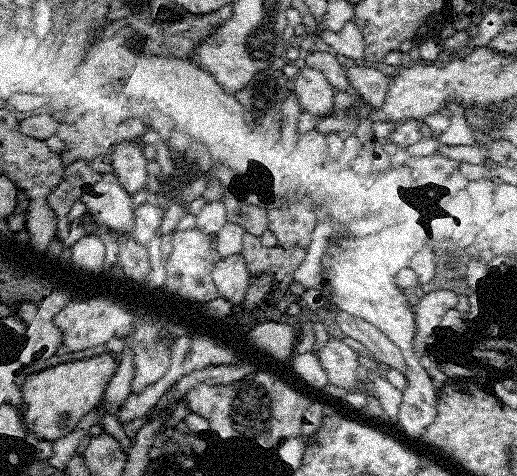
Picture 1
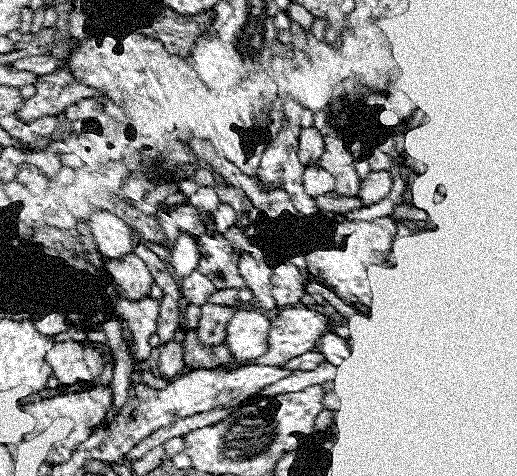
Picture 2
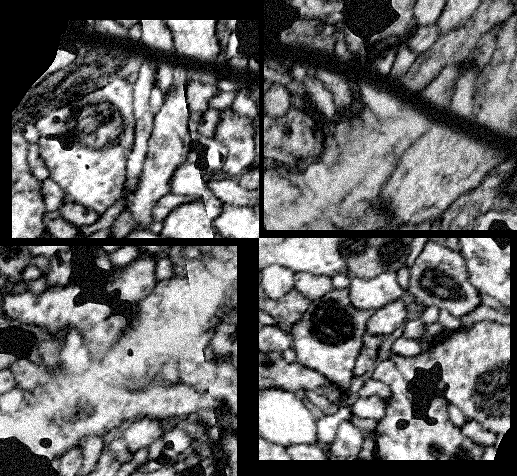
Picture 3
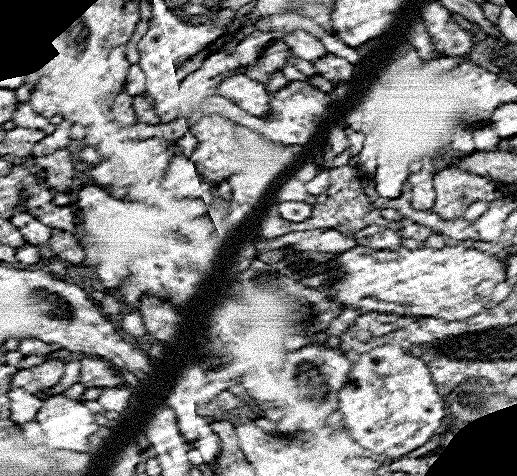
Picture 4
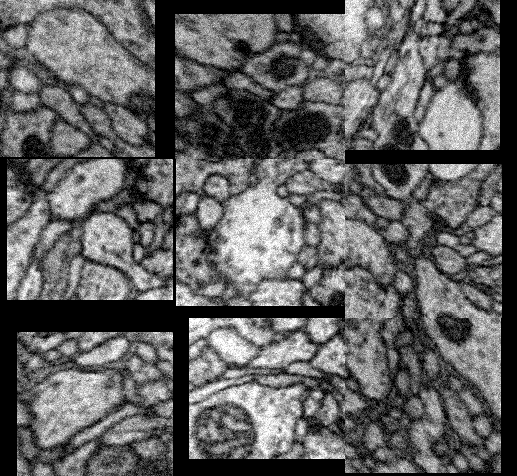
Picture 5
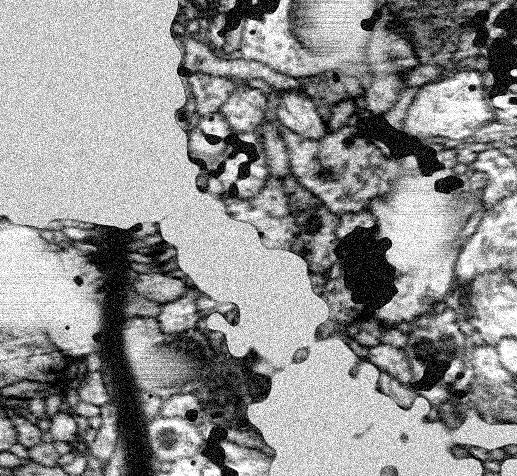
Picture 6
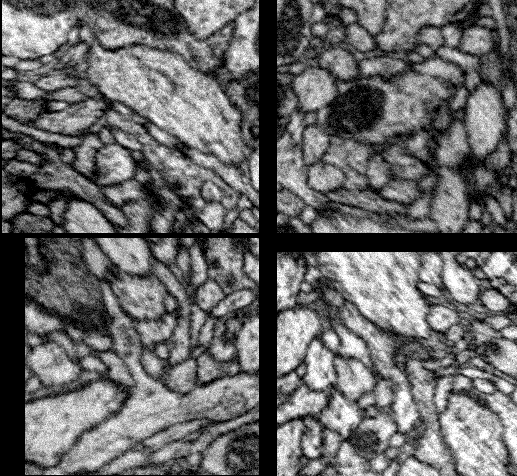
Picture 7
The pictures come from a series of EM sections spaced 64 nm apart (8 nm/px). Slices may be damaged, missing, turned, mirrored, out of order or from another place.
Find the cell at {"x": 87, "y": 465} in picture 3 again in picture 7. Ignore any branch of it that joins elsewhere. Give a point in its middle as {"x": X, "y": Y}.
{"x": 516, "y": 332}

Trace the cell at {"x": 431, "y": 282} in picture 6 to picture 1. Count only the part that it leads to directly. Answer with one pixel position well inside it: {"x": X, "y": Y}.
{"x": 131, "y": 168}

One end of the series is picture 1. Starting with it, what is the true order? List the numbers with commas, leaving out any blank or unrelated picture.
1, 2, 7, 3, 4, 5, 6

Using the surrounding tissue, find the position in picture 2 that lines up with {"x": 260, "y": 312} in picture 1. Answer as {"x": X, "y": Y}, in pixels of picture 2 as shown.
{"x": 287, "y": 300}

